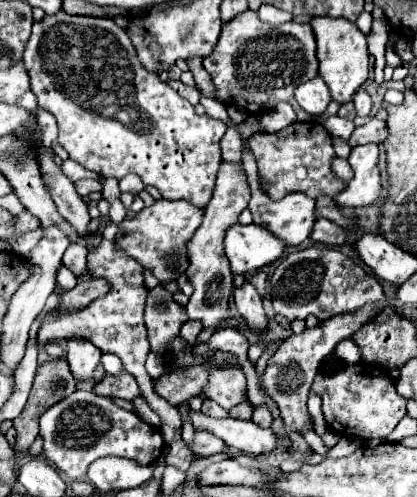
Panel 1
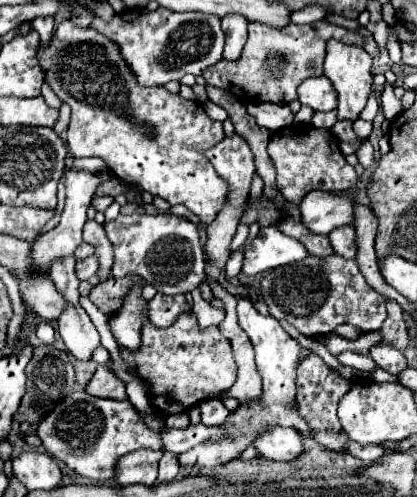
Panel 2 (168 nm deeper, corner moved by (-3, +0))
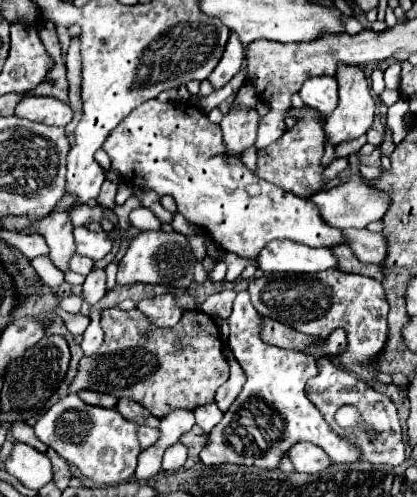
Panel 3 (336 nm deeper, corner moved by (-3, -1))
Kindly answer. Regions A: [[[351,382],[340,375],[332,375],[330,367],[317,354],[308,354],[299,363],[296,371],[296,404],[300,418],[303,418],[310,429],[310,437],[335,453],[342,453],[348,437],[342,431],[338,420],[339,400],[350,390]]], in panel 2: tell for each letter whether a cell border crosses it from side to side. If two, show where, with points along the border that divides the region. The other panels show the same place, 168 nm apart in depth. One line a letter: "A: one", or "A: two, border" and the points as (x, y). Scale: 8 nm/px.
A: one

